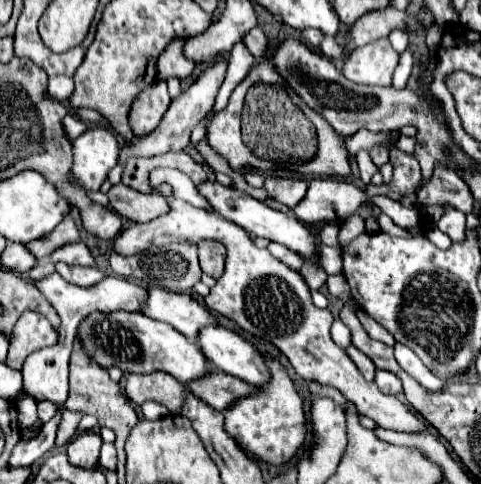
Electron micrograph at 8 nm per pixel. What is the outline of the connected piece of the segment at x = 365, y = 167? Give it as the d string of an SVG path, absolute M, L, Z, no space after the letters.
M360 150L360 154L358 154L358 156L354 156L354 158L356 158L358 170L360 170L360 178L362 178L362 182L368 186L368 184L370 184L370 180L372 180L372 176L376 174L378 166L370 160L368 150Z

